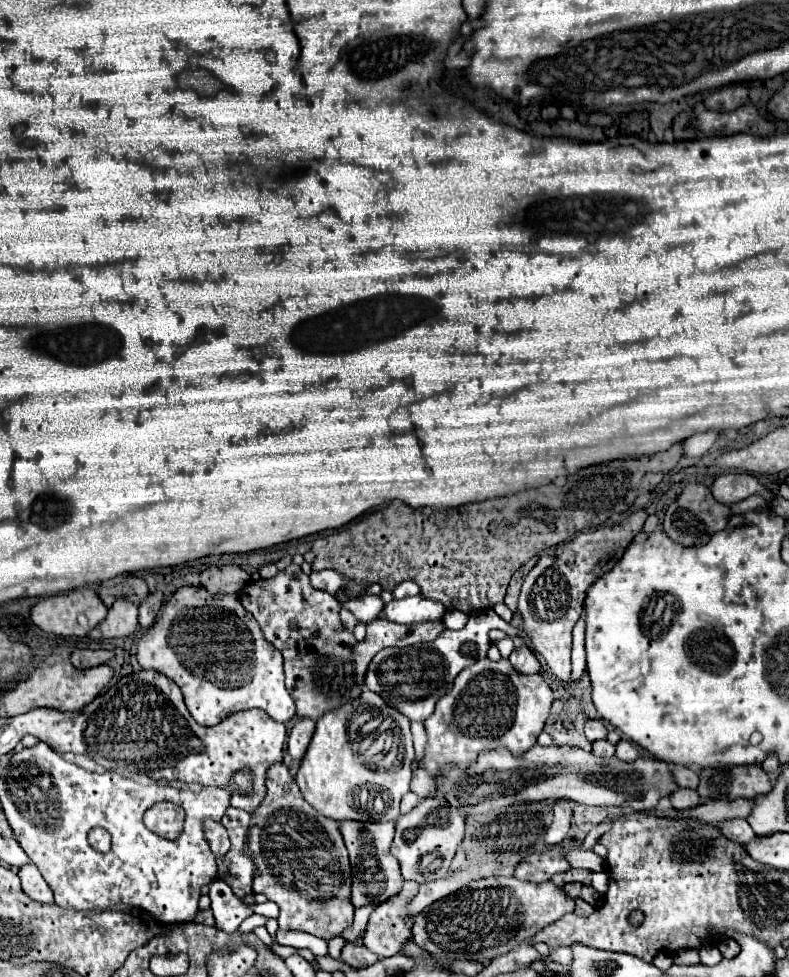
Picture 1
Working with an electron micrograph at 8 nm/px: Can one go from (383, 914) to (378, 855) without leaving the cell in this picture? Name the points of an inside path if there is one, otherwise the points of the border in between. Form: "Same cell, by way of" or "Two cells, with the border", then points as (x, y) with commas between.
Two cells, with the border (376, 905), (382, 904), (386, 899), (398, 894), (398, 891), (401, 891), (404, 880)

